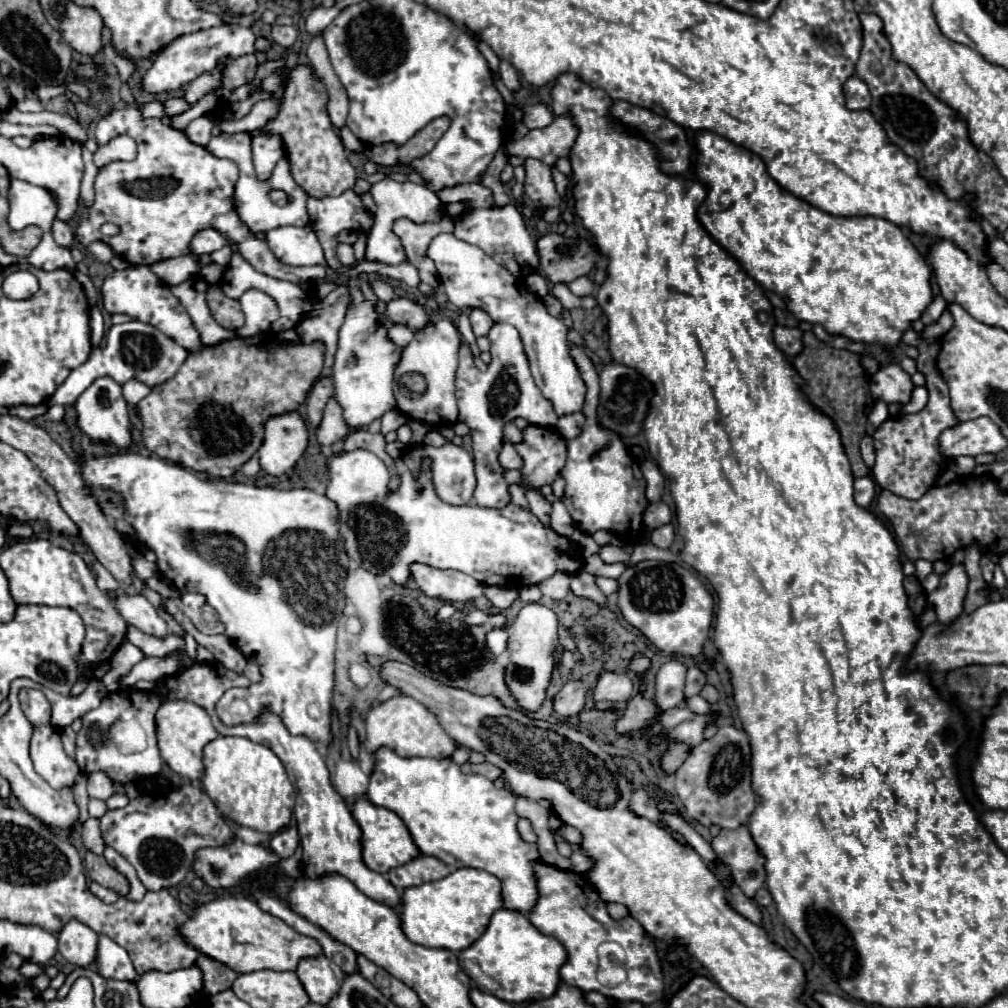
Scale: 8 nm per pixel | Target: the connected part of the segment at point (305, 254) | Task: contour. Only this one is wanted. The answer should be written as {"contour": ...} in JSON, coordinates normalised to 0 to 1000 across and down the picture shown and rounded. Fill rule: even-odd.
{"contour":[[[275,225],[263,235],[269,251],[283,263],[322,263],[320,245],[313,229],[305,225]]]}

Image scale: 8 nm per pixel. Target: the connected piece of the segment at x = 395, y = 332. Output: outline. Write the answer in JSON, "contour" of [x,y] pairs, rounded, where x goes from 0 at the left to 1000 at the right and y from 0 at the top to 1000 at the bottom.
{"contour":[[[390,322],[384,330],[384,334],[392,340],[392,342],[406,342],[406,338],[412,334],[412,330],[408,326],[402,326],[402,322]]]}

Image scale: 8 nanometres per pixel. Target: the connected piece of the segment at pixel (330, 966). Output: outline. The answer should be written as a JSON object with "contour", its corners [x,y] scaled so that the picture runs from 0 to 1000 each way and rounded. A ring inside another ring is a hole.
{"contour":[[[316,947],[313,951],[301,951],[293,965],[299,971],[309,993],[316,997],[324,997],[336,985],[342,971],[340,961],[322,947]]]}

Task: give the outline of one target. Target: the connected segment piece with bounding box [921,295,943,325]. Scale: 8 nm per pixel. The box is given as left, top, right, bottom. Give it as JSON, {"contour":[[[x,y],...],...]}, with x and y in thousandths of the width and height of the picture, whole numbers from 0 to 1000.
{"contour":[[[934,293],[926,295],[926,299],[922,301],[922,305],[916,309],[916,313],[914,313],[914,318],[916,318],[918,322],[922,322],[922,320],[928,320],[928,318],[934,314],[934,303],[936,303],[936,299],[934,299]]]}

